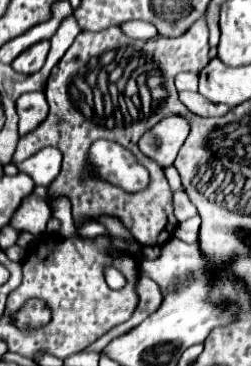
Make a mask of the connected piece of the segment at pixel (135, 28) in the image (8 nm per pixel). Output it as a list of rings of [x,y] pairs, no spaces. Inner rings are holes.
[[[127,21],[125,25],[121,23],[119,27],[127,37],[133,37],[133,39],[151,39],[157,33],[157,29],[147,21]]]

